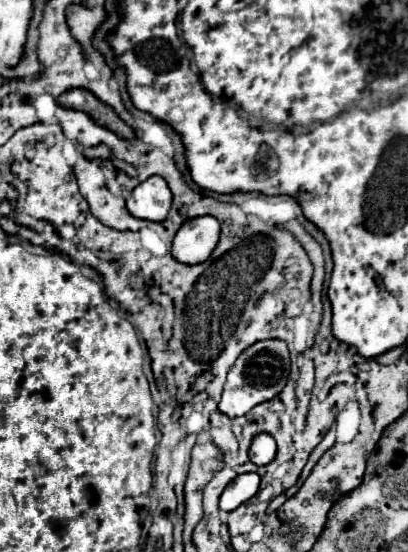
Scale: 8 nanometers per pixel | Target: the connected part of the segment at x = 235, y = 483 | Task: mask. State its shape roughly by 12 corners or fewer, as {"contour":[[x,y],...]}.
{"contour":[[243,473],[225,487],[219,509],[237,509],[259,491],[261,477]]}

